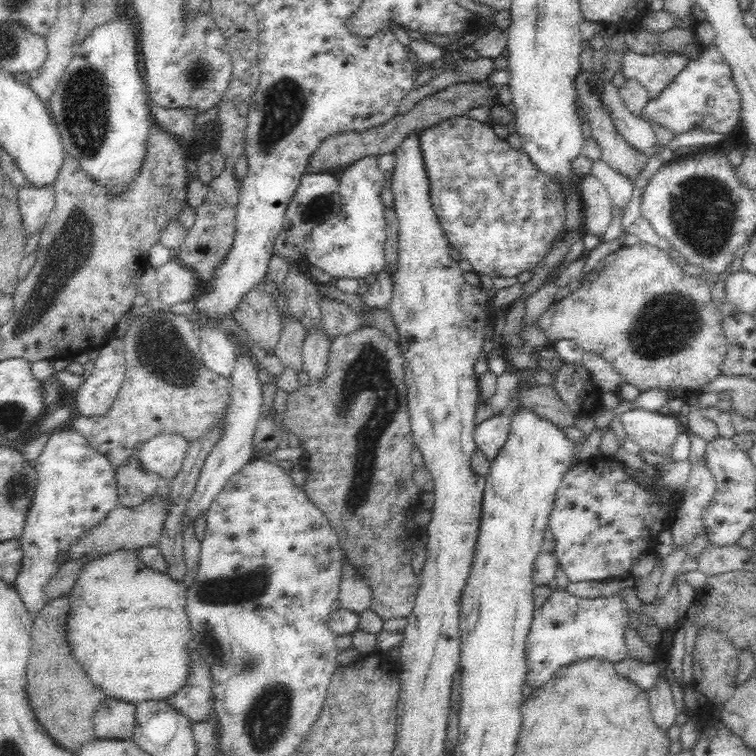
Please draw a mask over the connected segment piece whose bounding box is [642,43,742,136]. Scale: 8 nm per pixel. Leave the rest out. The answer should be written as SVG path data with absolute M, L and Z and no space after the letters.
M714 43L701 47L699 55L689 60L656 98L649 99L642 118L658 121L666 130L672 131L674 136L693 128L730 133L738 124L742 111L740 93L736 83L732 81L730 65L724 61L722 53Z

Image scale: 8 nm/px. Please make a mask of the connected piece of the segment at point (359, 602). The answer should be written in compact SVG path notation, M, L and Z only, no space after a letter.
M344 564L341 570L339 600L342 607L354 613L371 608L371 588L350 564Z

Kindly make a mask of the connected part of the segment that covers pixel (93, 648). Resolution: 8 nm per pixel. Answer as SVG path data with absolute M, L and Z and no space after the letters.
M116 550L92 559L77 575L74 586L68 590L69 615L65 636L74 658L88 678L108 696L131 703L165 700L182 688L189 669L189 656L195 651L187 634L186 586L176 583L165 572L146 566L132 550Z

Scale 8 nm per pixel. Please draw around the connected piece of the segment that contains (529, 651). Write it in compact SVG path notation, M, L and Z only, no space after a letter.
M553 590L548 600L539 607L535 607L530 630L525 640L527 673L525 684L533 689L544 686L561 667L570 666L578 660L599 658L612 663L620 662L627 657L625 643L625 628L629 627L627 604L617 594L608 597L583 598L570 594L564 590Z

